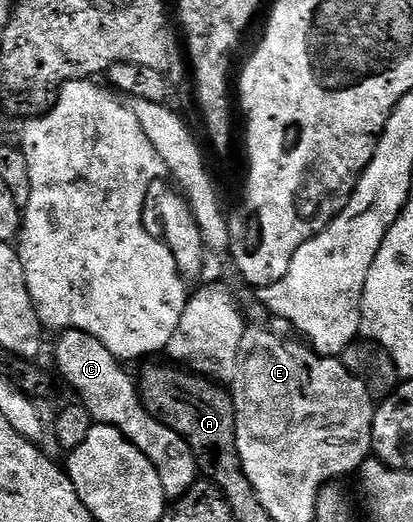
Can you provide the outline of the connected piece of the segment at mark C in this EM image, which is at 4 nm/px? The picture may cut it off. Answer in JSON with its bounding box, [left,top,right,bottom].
[58,333,199,499]

